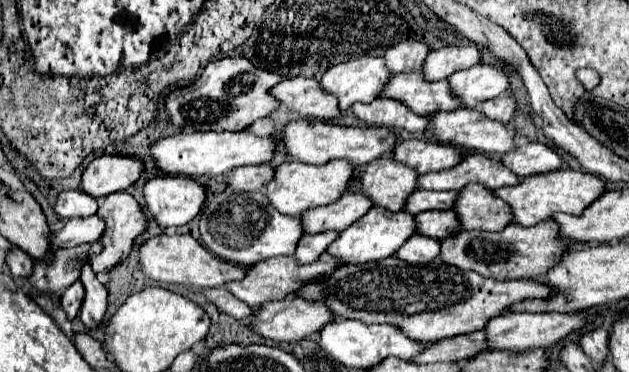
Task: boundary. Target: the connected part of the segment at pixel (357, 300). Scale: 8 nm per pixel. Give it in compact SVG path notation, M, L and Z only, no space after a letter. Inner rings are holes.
M395 256L369 264L345 264L313 282L307 282L297 296L323 302L335 318L361 320L365 324L391 324L411 340L437 342L457 334L483 330L485 322L503 314L513 302L549 296L549 288L537 280L497 282L477 272L457 270L435 260L435 264L407 264Z

